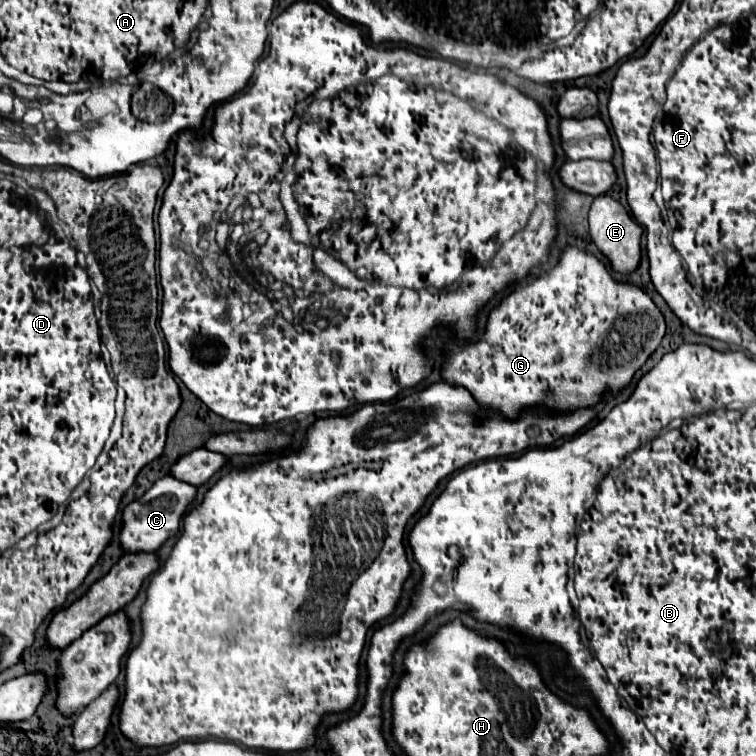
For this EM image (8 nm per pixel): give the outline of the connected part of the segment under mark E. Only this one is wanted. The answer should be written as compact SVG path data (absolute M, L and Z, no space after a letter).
M607 194L595 198L595 202L591 204L591 210L589 210L589 232L591 232L593 244L601 250L601 254L605 254L609 258L611 268L615 272L627 276L639 268L643 228L627 214L627 210L617 200L613 200Z

